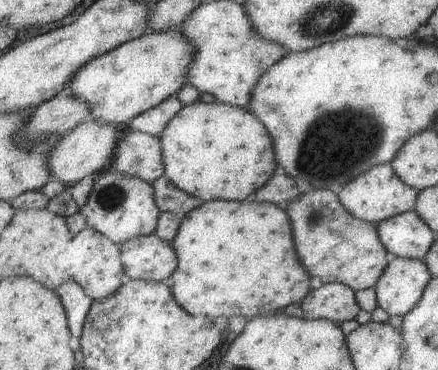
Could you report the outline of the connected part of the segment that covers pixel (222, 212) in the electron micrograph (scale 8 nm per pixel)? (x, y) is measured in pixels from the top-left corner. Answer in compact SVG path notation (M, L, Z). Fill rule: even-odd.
M247 198L245 201L226 201L212 200L201 203L201 206L190 210L184 217L180 227L178 228L175 238L170 242L173 250L178 258L177 268L173 271L171 278L173 279L173 286L170 287L175 300L189 312L190 315L203 315L214 319L217 316L245 316L248 320L252 316L257 315L271 315L277 312L282 312L288 304L302 304L303 299L307 296L311 289L309 288L310 274L305 270L301 264L298 254L296 253L293 238L293 230L291 230L291 222L283 210L284 206L276 205L267 201L255 201L253 198Z

